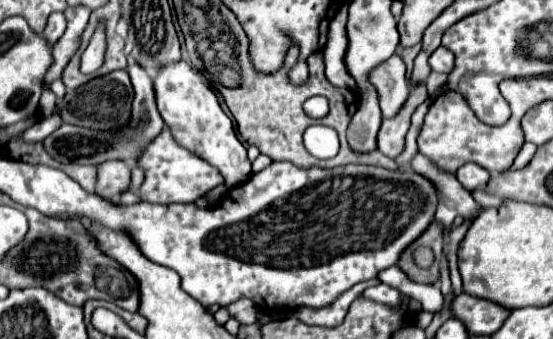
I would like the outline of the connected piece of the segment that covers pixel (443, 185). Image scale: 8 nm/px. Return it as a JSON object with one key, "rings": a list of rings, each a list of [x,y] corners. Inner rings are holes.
{"rings":[[[417,152],[413,156],[411,168],[413,168],[413,172],[421,174],[423,178],[427,178],[437,188],[439,204],[437,204],[435,220],[445,220],[445,224],[449,224],[449,230],[451,230],[455,216],[471,218],[483,210],[481,206],[475,204],[471,194],[465,188],[461,188],[455,174],[443,172],[437,164],[433,164],[433,160],[423,156],[421,152]],[[459,202],[461,202],[461,206],[459,206]]]}

